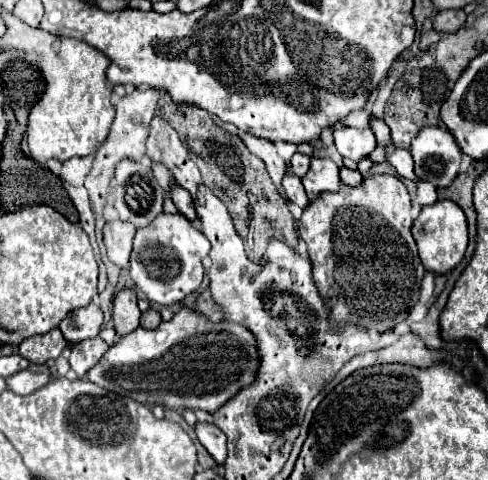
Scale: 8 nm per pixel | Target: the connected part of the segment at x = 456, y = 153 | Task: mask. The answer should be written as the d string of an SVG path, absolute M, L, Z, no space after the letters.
M423 128L411 144L415 174L437 188L449 186L459 174L461 150L445 128Z

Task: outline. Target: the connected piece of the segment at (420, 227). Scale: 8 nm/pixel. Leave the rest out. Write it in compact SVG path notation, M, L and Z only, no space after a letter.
M437 200L431 206L423 206L421 214L413 222L411 232L419 246L419 258L427 272L447 274L465 258L465 250L467 250L467 242L469 242L467 220L465 220L465 214L461 212L461 208L457 208L457 204L453 204L449 200Z

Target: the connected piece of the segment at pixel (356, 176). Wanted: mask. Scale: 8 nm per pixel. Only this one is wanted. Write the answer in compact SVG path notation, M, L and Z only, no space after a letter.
M341 168L341 182L347 186L359 186L359 184L363 184L363 176L357 170Z

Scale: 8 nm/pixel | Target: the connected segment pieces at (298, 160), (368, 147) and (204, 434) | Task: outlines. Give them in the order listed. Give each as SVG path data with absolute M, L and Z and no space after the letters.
M295 154L291 158L291 172L299 178L303 178L309 170L309 164L311 164L311 156L303 156L303 154Z
M339 126L333 130L333 136L335 148L343 158L359 162L361 158L367 158L375 150L375 134L371 128L357 130L351 126Z
M197 422L195 432L197 432L197 438L203 444L203 448L211 454L211 458L217 464L223 464L225 458L227 458L227 438L225 438L225 434L215 424L201 424L201 422Z

